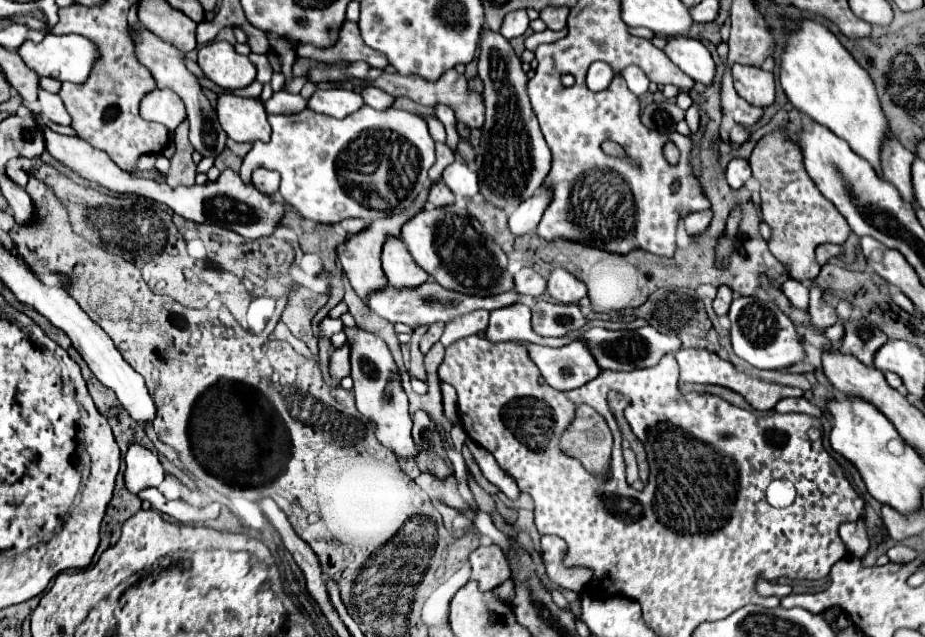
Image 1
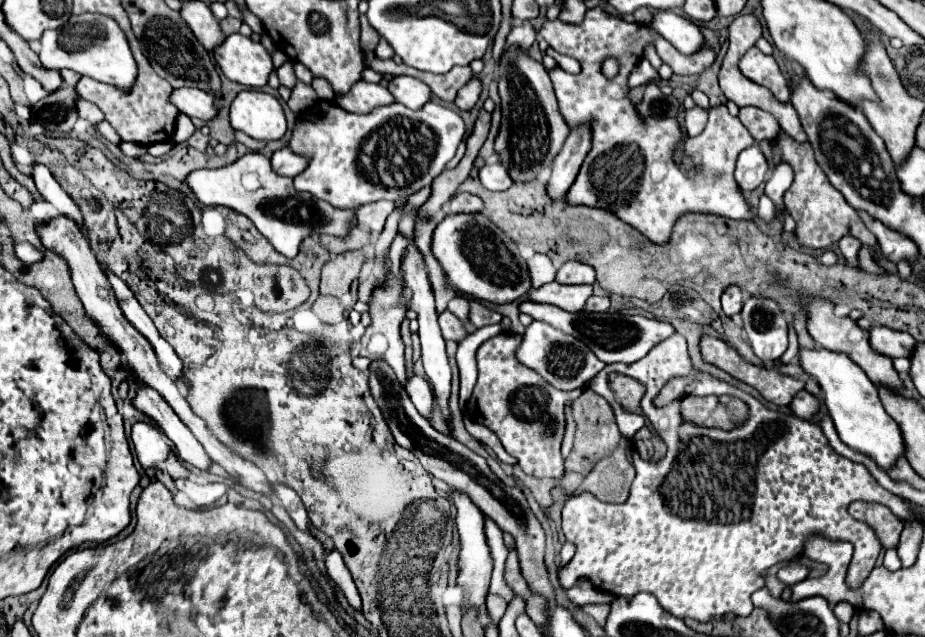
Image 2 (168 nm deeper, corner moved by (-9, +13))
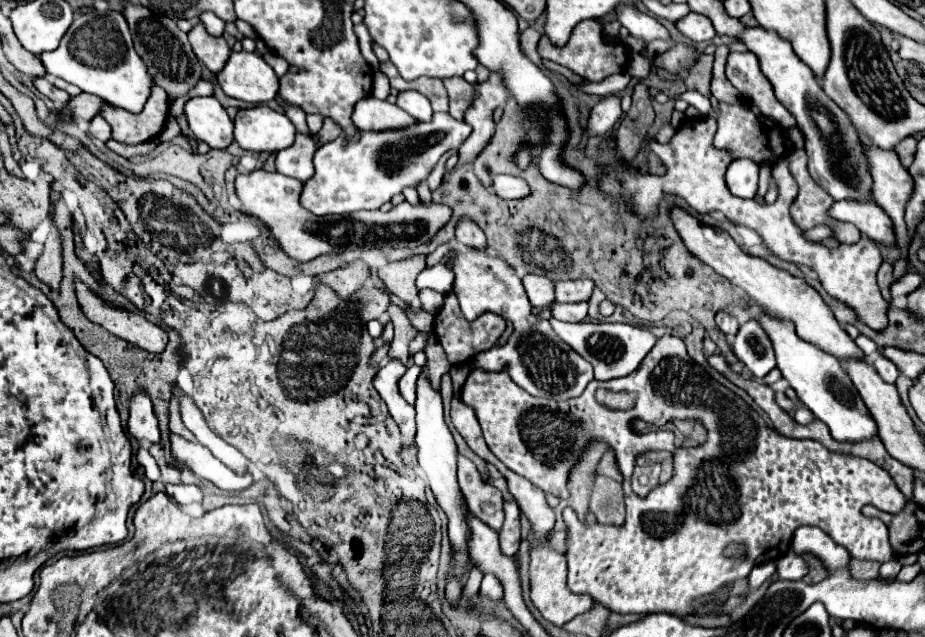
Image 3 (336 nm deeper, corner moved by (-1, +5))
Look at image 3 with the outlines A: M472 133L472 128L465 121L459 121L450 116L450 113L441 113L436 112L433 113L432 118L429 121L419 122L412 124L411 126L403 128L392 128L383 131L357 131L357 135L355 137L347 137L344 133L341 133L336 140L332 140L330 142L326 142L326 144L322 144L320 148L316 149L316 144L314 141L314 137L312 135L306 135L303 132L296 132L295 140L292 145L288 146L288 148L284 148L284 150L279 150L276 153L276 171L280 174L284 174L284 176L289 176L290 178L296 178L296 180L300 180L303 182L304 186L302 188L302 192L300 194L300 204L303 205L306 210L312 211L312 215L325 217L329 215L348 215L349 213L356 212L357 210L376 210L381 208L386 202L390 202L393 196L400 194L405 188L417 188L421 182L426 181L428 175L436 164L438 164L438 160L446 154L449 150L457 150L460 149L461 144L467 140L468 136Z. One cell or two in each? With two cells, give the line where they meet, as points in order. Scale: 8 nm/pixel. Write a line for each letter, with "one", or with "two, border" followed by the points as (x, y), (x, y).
A: two, border (317, 149), (313, 157), (314, 173), (303, 182)

